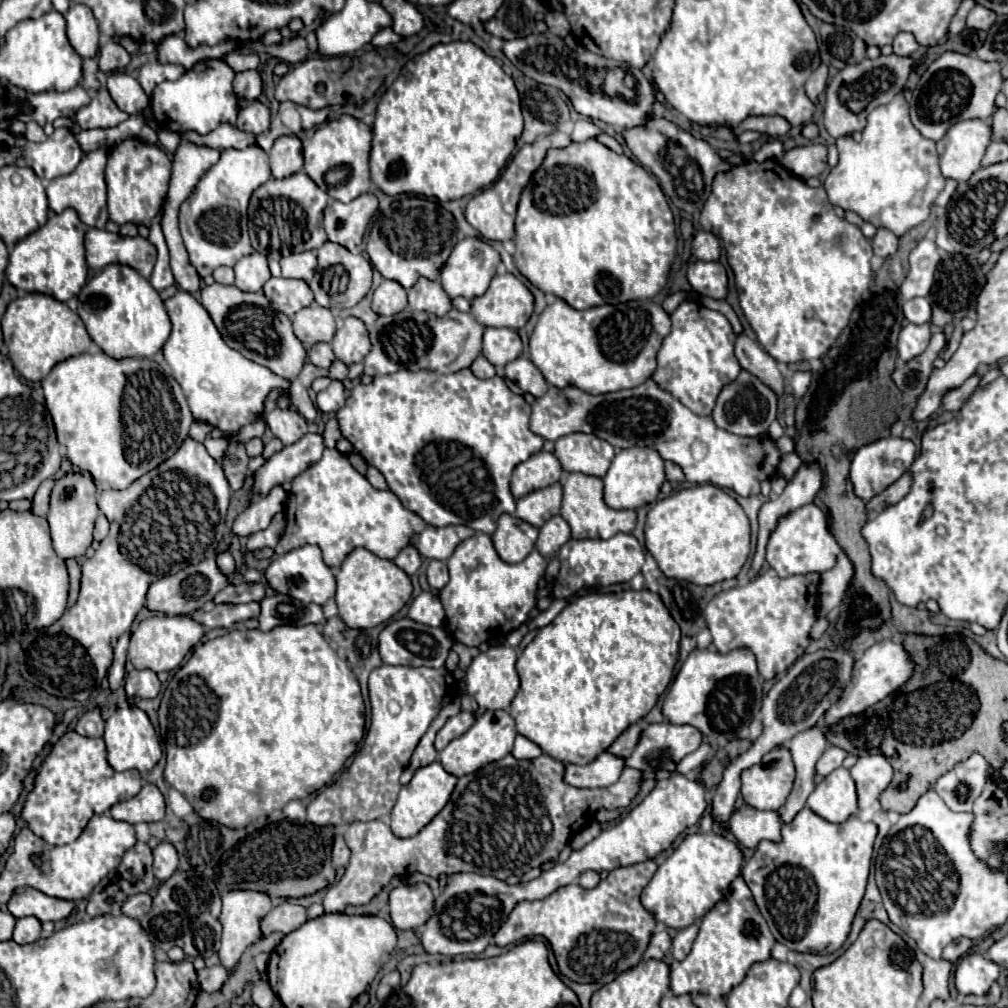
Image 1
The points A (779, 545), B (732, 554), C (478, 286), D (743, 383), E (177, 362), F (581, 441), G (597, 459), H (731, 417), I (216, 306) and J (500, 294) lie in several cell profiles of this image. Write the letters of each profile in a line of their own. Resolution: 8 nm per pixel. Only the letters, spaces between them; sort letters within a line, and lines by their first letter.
A
B
C
D H
E
F G
I
J

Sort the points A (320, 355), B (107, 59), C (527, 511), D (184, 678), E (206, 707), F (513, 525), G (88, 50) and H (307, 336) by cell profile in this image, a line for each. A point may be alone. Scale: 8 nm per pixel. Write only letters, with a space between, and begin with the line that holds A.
A
B
C
D E
F
G
H

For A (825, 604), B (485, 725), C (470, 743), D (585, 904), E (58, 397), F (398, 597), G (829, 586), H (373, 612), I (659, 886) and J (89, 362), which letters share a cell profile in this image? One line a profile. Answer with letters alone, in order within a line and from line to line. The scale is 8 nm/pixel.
A G
B C
D
E J
F H
I

